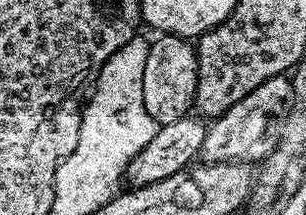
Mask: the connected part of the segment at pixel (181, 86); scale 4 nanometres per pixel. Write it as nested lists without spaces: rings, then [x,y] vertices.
[[[160,34],[157,39],[157,42],[153,41],[148,47],[146,72],[142,72],[142,100],[146,104],[146,112],[150,112],[152,119],[160,126],[165,126],[185,117],[193,109],[198,72],[196,71],[196,52],[189,39],[179,38],[177,34]]]

